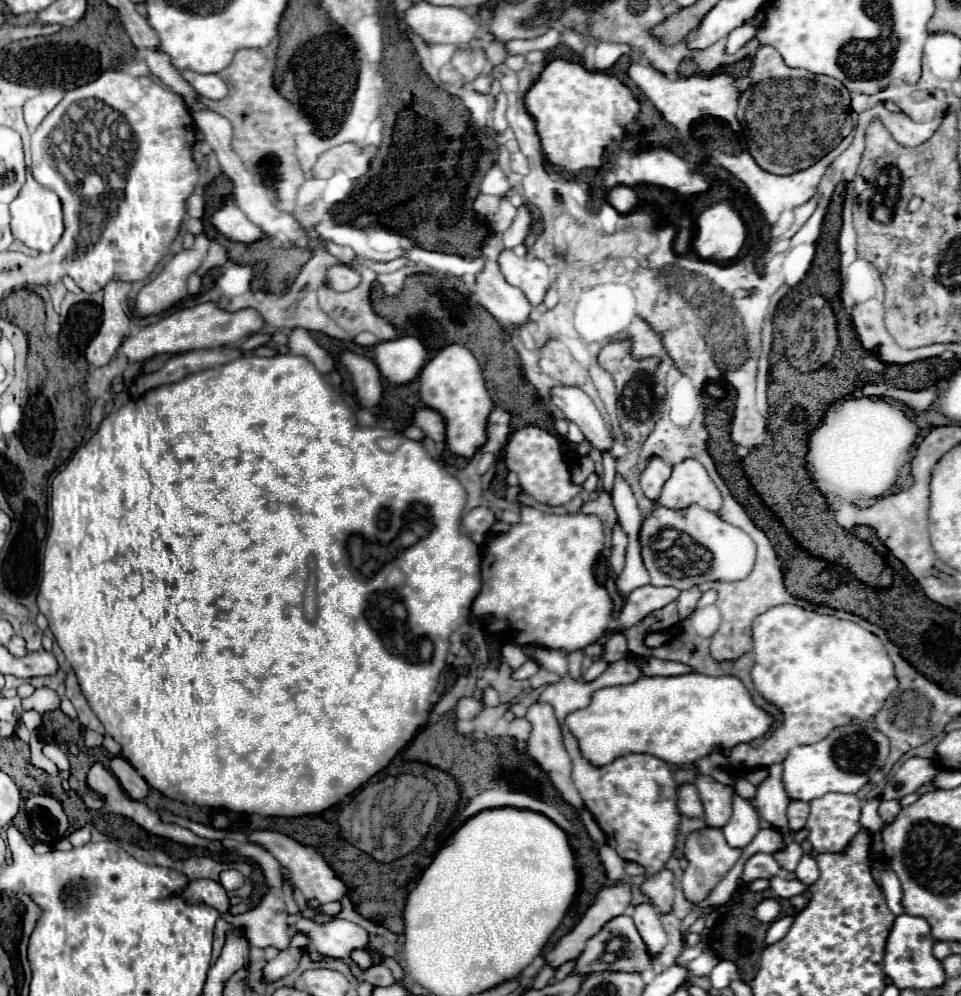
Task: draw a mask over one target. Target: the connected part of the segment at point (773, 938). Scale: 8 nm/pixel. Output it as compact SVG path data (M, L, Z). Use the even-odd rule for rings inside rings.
M781 916L781 918L777 918L775 922L771 922L771 926L769 926L769 930L767 930L765 944L775 944L775 942L779 942L779 940L787 934L787 930L791 928L791 922L793 922L793 916Z

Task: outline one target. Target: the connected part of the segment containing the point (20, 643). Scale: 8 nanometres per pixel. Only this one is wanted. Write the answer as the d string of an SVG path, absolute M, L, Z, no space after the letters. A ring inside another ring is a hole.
M13 636L7 644L7 650L13 654L13 656L25 656L27 650L25 650L25 640L19 638L19 636Z

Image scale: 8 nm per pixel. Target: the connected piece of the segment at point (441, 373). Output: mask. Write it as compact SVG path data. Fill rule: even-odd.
M451 344L443 348L419 374L419 394L421 400L441 414L447 426L447 448L453 454L471 458L487 440L485 424L493 410L493 400L487 392L483 372L475 356L461 344Z

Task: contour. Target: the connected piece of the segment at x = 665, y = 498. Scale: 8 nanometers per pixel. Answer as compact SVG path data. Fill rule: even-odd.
M685 458L673 466L669 480L663 484L659 504L673 510L699 504L705 510L717 512L721 508L721 494L707 470L695 458Z

